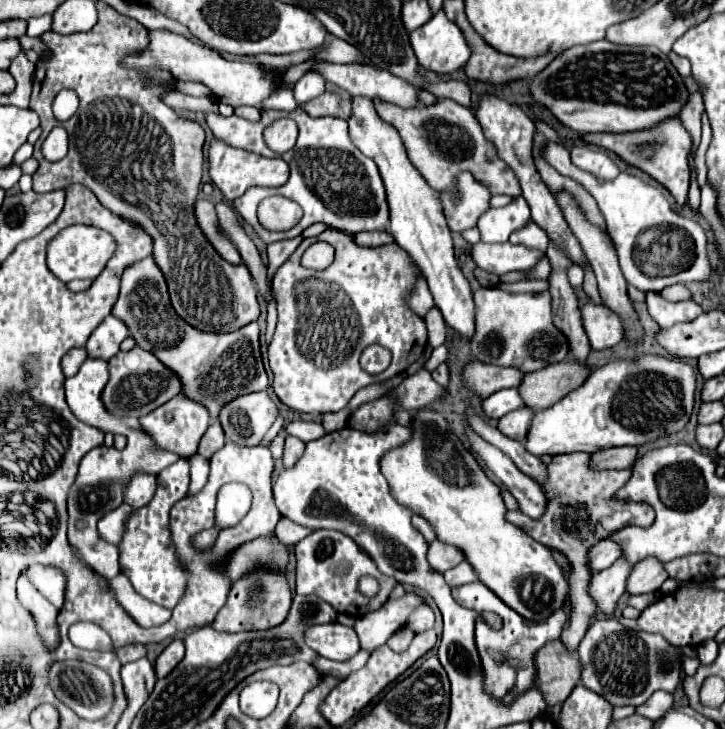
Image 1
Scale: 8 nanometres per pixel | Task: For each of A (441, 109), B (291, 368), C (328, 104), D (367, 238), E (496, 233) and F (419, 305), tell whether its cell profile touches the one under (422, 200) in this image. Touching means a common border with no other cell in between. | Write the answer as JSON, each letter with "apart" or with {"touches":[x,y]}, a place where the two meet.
{"A":{"touches":[405,148]},"B":{"touches":[408,255]},"C":{"touches":[351,108]},"D":{"touches":[390,235]},"E":"apart","F":{"touches":[427,286]}}

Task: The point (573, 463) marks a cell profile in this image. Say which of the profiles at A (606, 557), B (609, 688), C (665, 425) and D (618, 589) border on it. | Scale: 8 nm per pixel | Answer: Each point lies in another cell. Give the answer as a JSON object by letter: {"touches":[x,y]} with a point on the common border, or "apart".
{"A":{"touches":[590,550]},"B":{"touches":[582,638]},"C":{"touches":[572,452]},"D":{"touches":[591,592]}}

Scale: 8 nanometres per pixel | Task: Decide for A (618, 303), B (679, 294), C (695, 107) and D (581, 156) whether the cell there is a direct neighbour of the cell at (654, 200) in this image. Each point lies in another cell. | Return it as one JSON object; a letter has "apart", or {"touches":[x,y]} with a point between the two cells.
{"A":{"touches":[617,257]},"B":{"touches":[674,284]},"C":"apart","D":{"touches":[589,171]}}

